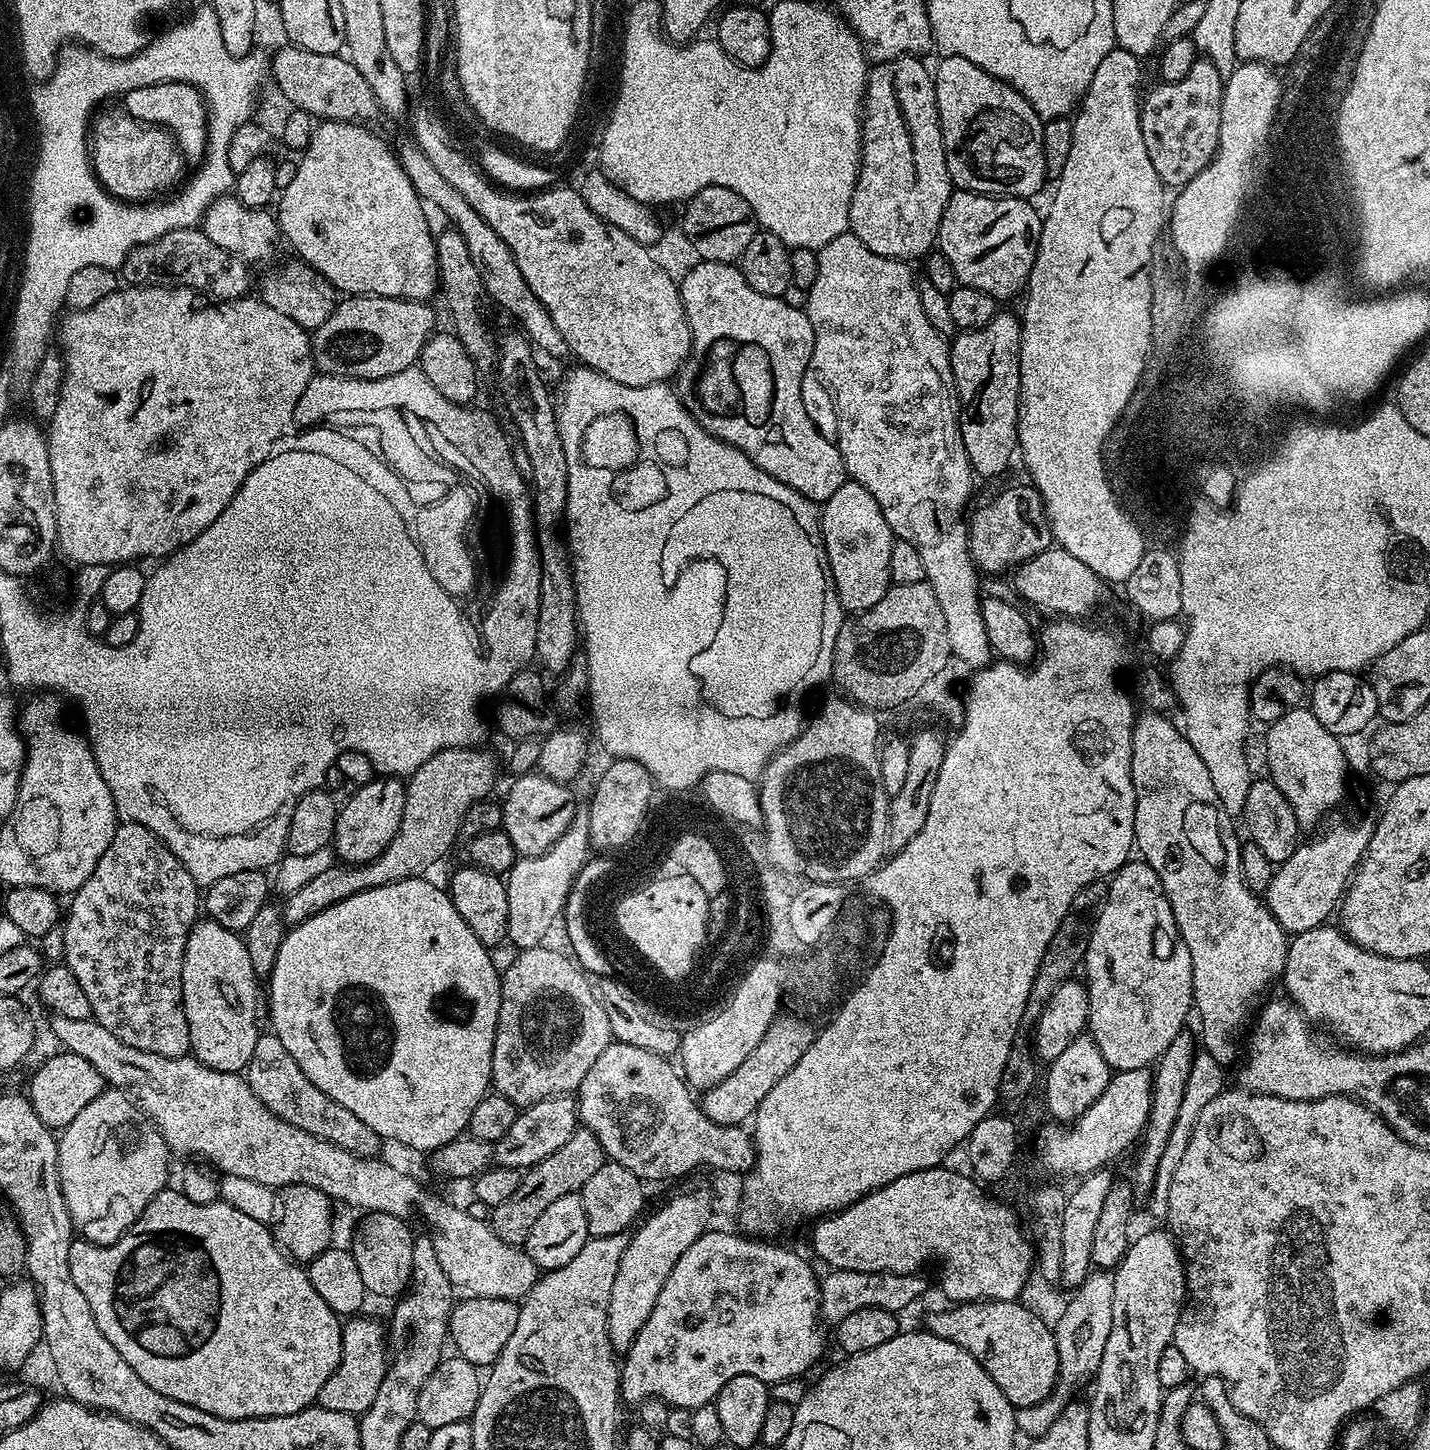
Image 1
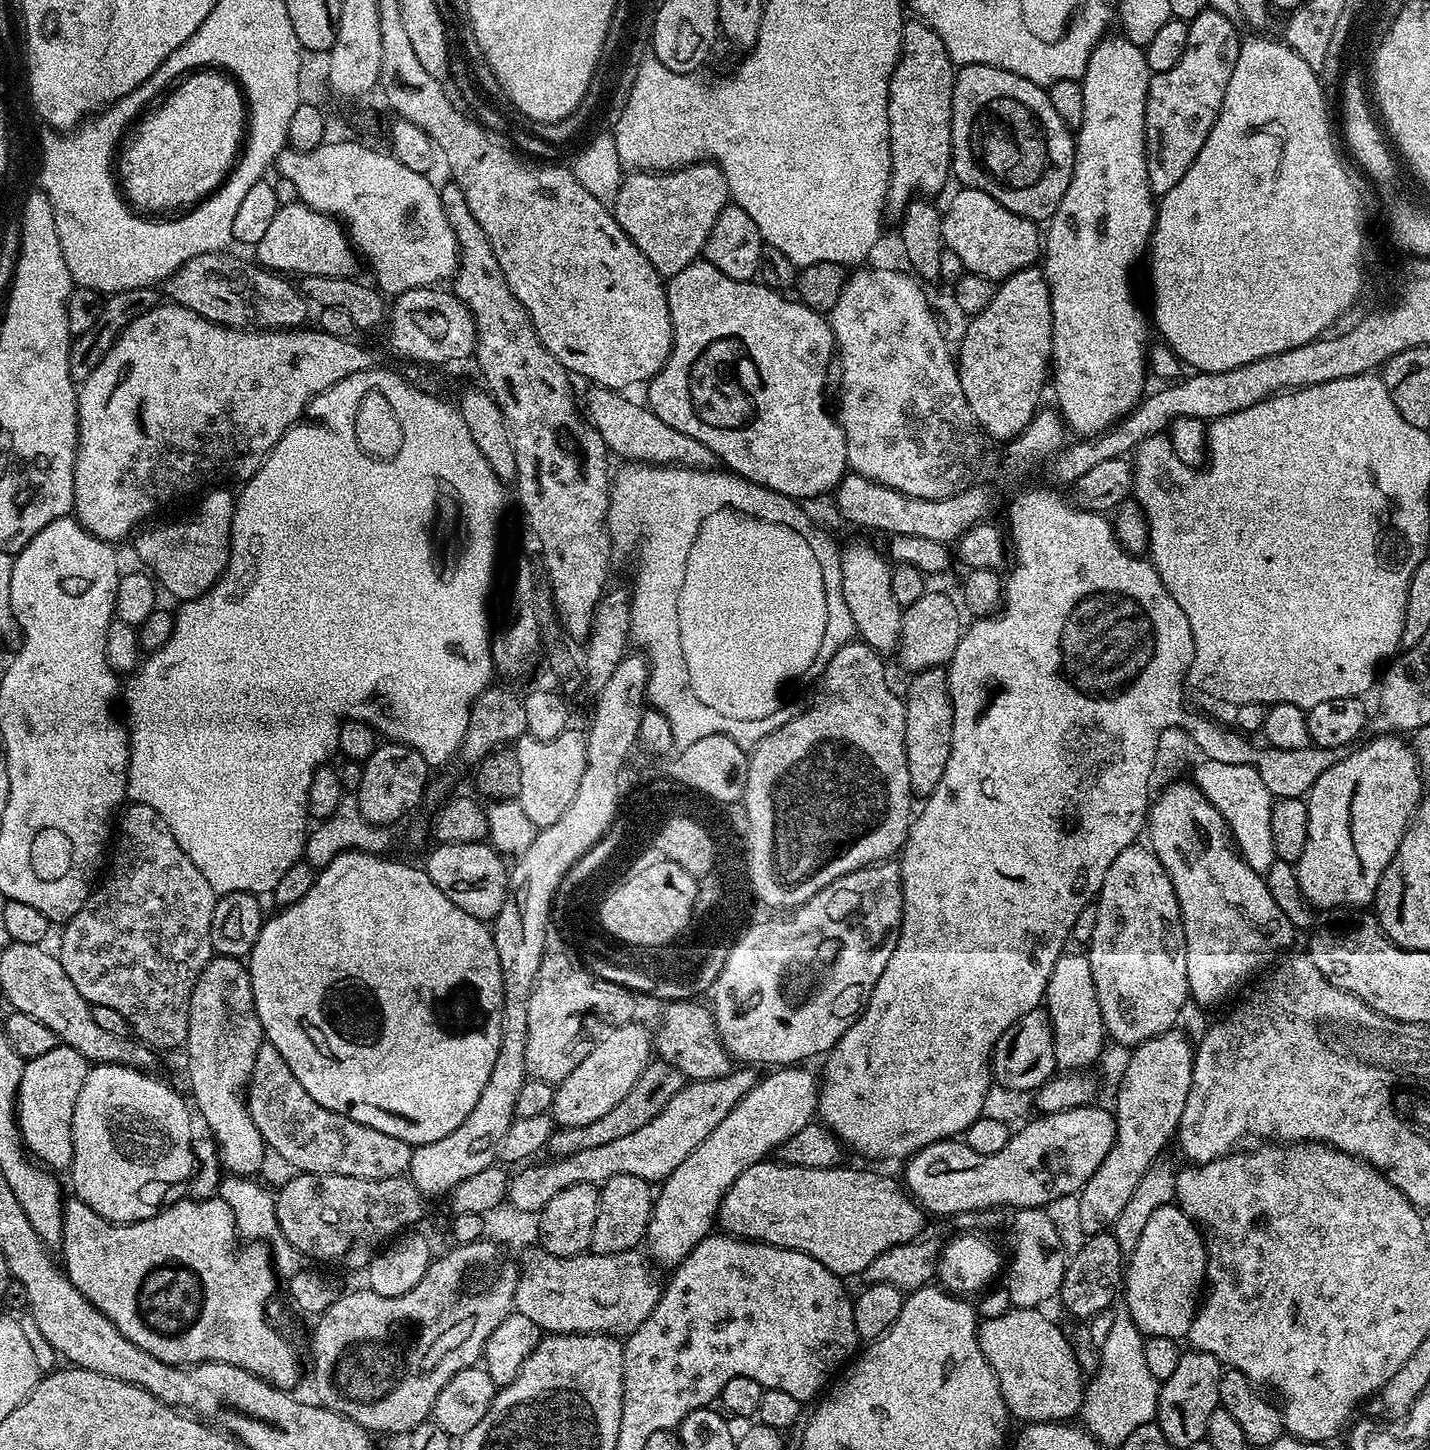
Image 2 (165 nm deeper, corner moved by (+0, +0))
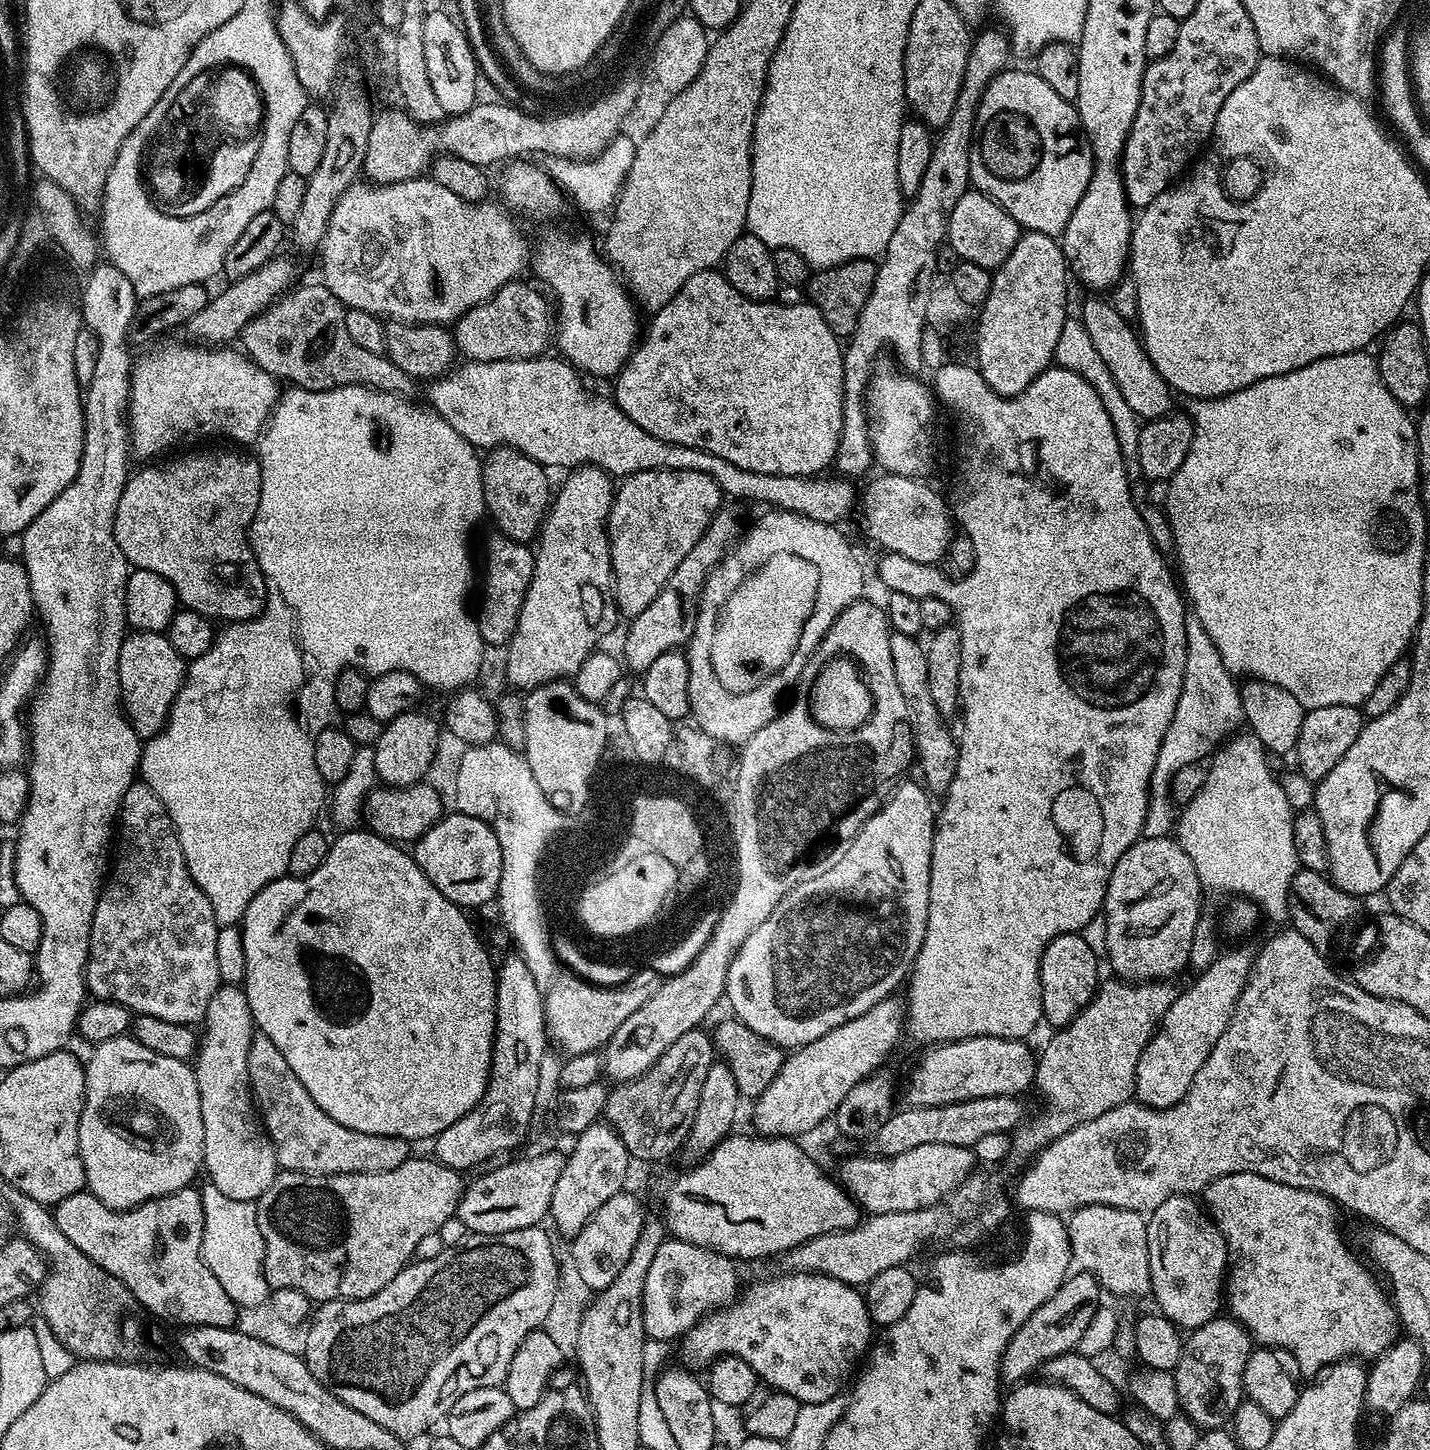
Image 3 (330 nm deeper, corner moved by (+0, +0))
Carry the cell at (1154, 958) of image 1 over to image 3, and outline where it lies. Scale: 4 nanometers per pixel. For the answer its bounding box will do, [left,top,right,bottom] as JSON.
[1102,835,1202,982]

